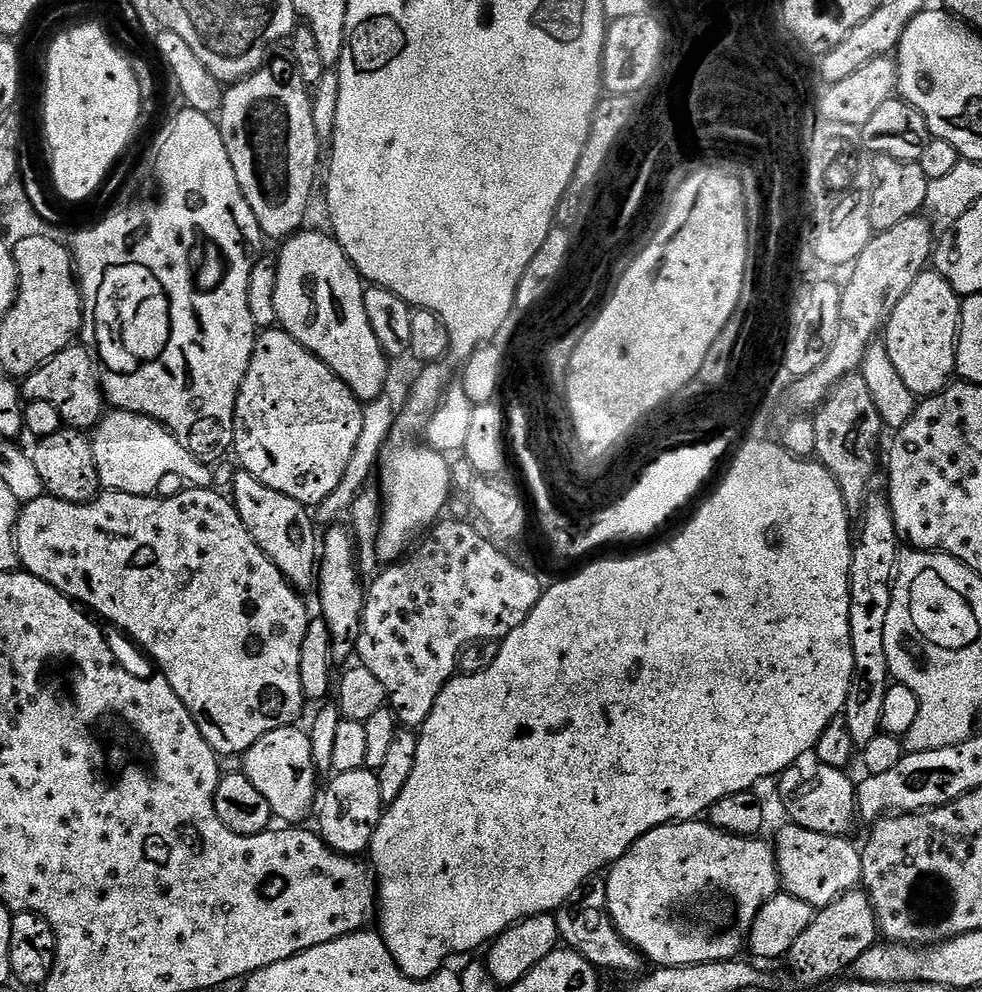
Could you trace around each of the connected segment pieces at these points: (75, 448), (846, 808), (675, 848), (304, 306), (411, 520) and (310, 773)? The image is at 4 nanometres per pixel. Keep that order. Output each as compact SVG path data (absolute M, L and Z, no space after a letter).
M62 426L54 434L39 437L35 444L36 449L31 449L30 455L34 466L38 470L38 478L42 478L47 495L71 504L89 504L90 501L95 500L100 495L102 485L98 474L98 466L94 462L92 441L81 429Z
M815 758L797 763L780 773L778 777L780 804L788 815L787 819L791 823L802 826L806 830L814 830L818 834L851 837L856 824L858 825L856 811L858 784L855 779L852 781L847 776L848 774L843 768L826 766L821 760Z
M703 819L682 820L670 824L663 824L638 838L634 846L624 855L617 864L612 865L606 876L608 882L608 913L612 916L614 926L620 932L620 937L632 944L641 954L645 961L662 968L681 968L682 966L694 966L695 964L709 964L710 962L722 962L734 960L745 951L748 935L752 932L754 922L758 918L758 912L770 898L774 898L781 891L780 871L776 865L776 849L764 838L755 836L735 836L718 830L712 824Z
M301 230L295 236L283 241L281 252L278 252L278 290L274 290L274 310L279 327L294 337L302 347L310 350L346 386L361 402L367 402L385 395L388 384L389 356L384 353L382 342L378 342L378 334L374 334L374 326L370 326L370 318L366 318L366 302L364 290L366 281L350 262L350 258L342 250L336 237L324 232L308 232Z
M424 442L395 444L384 452L378 468L382 515L375 549L376 559L380 562L399 561L413 547L414 541L423 537L445 515L444 507L454 495L452 465L445 453L434 451Z
M285 726L278 730L270 730L270 734L262 734L254 746L244 753L243 773L254 787L262 793L262 798L270 802L270 810L277 821L288 826L300 826L308 815L313 815L318 804L318 773L314 762L312 738L300 726Z

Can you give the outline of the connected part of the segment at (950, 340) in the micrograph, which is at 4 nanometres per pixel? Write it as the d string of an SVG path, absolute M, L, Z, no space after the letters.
M925 270L914 278L914 286L902 294L902 302L894 306L888 323L882 329L882 342L890 354L890 362L894 362L894 370L902 377L902 382L910 386L910 390L917 398L936 396L943 392L956 376L956 339L960 333L960 305L962 298L942 278L942 274L935 270Z

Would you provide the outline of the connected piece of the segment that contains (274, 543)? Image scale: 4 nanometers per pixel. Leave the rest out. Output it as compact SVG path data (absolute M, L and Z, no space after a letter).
M237 471L232 480L230 499L235 504L246 530L258 542L258 546L278 566L280 573L287 578L293 588L305 590L313 587L318 576L318 532L317 521L305 505L294 502L294 498L286 498L286 494L278 494L278 490L270 490L270 486L262 486L258 478L249 472Z

